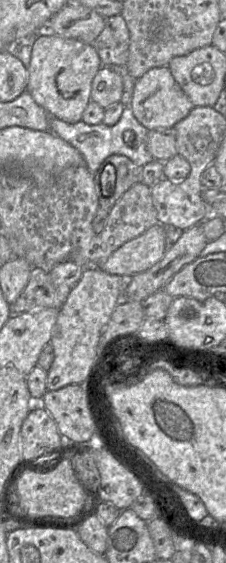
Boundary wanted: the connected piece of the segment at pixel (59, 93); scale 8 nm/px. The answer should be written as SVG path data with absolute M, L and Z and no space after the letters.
M39 33L33 38L26 90L50 117L74 123L82 119L82 113L90 101L92 80L101 66L100 57L92 44L51 33Z

